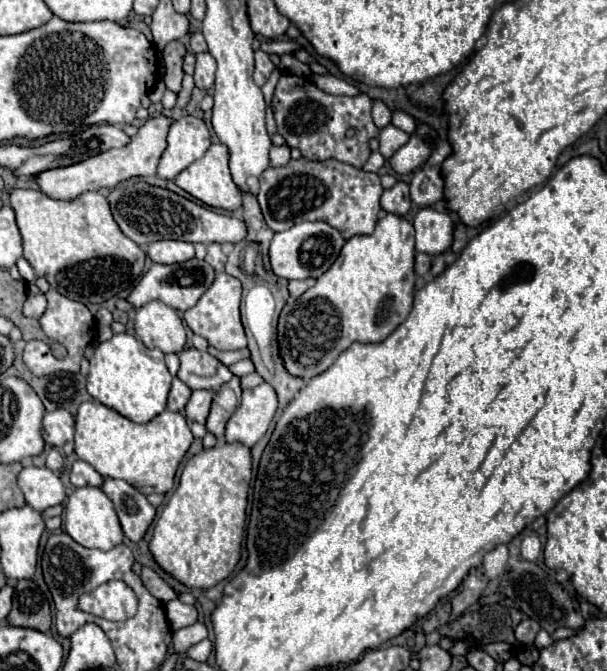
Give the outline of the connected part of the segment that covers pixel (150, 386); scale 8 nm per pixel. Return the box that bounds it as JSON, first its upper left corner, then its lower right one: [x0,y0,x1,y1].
[87,332,171,424]

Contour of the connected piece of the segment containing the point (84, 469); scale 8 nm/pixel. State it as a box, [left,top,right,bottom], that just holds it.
[71,460,103,486]

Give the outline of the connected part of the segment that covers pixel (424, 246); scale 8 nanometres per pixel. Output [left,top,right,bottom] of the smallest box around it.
[413,208,455,256]

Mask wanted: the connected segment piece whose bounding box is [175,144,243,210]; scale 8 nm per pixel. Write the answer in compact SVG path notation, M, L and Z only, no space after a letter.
M213 144L201 160L193 162L189 168L185 168L175 178L175 184L207 206L215 206L215 208L223 208L223 210L237 210L243 204L243 194L239 192L237 184L231 178L231 172L229 172L229 148L225 144Z

